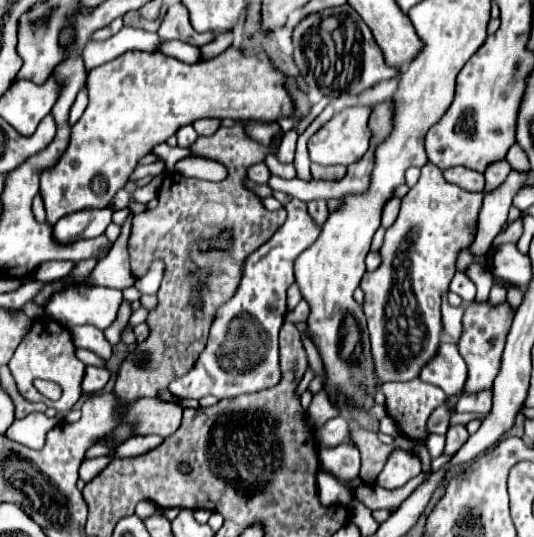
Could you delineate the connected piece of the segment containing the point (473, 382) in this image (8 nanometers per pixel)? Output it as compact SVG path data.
M473 301L465 307L463 331L457 341L457 349L469 369L469 379L465 383L465 389L469 389L469 393L477 393L477 389L491 389L493 379L497 377L499 367L501 367L505 337L509 333L513 317L515 317L515 309L507 301L495 307L489 301L483 301L483 303Z

